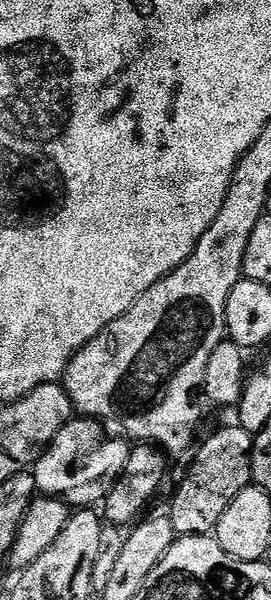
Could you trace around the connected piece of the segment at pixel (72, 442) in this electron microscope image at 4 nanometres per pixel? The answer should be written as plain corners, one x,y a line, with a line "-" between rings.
74,417
59,429
31,474
42,496
64,499
77,509
89,509
100,504
109,494
127,465
130,450
130,444
124,438
110,437
98,420

